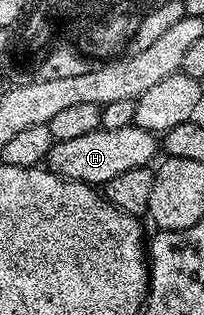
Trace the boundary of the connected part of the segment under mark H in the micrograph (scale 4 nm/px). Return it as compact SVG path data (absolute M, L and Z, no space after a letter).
M133 123L118 130L106 130L100 127L78 138L55 141L48 155L46 167L49 172L54 172L67 180L102 186L110 182L110 178L118 178L118 174L123 174L125 170L149 167L153 163L151 160L157 159L156 148L158 152L157 133L137 128Z

